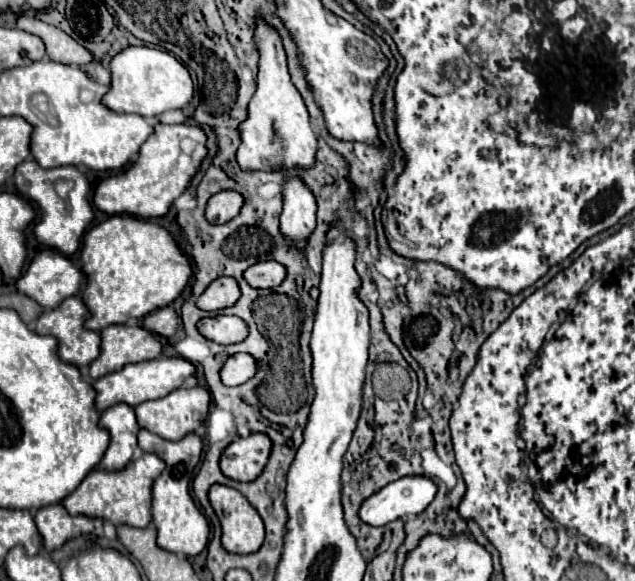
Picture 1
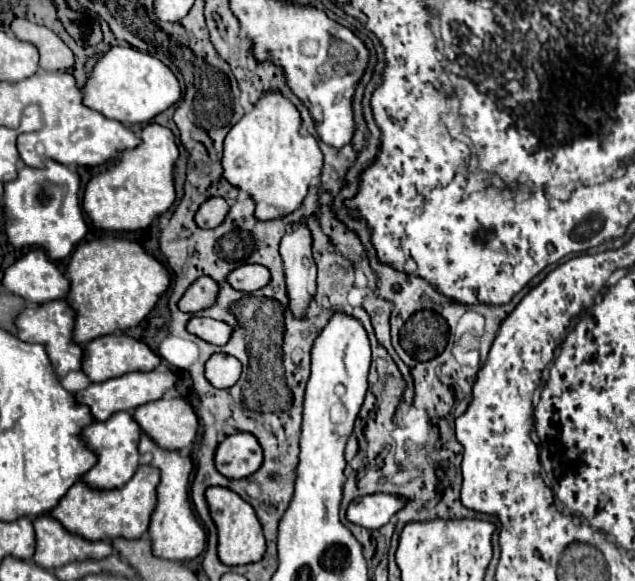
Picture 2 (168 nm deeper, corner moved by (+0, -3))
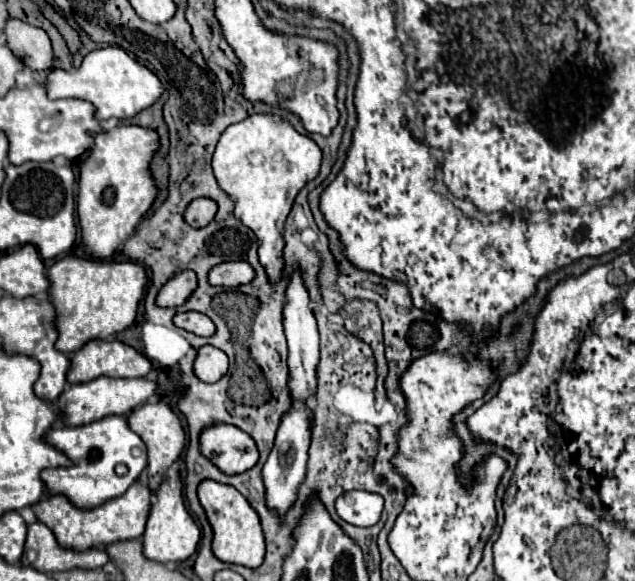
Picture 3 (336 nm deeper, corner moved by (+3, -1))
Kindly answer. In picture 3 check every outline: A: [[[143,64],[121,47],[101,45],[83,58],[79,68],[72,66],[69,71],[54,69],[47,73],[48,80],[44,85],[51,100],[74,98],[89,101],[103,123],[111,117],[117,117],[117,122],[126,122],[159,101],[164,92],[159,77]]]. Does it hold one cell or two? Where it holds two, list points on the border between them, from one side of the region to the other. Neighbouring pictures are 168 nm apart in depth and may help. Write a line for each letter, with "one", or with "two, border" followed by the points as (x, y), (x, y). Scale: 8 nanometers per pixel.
A: one

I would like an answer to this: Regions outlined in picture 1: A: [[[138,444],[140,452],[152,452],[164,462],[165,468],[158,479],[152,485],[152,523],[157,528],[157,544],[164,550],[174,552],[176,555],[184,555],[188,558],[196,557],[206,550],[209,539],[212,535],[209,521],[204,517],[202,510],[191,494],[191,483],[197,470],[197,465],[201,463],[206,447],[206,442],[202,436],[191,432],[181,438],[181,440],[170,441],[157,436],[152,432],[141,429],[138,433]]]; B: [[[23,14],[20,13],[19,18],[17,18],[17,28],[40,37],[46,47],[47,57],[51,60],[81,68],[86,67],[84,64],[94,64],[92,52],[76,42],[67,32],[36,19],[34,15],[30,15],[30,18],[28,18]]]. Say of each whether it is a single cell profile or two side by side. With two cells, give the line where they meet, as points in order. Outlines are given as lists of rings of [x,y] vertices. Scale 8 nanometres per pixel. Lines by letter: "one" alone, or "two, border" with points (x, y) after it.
A: one
B: one

